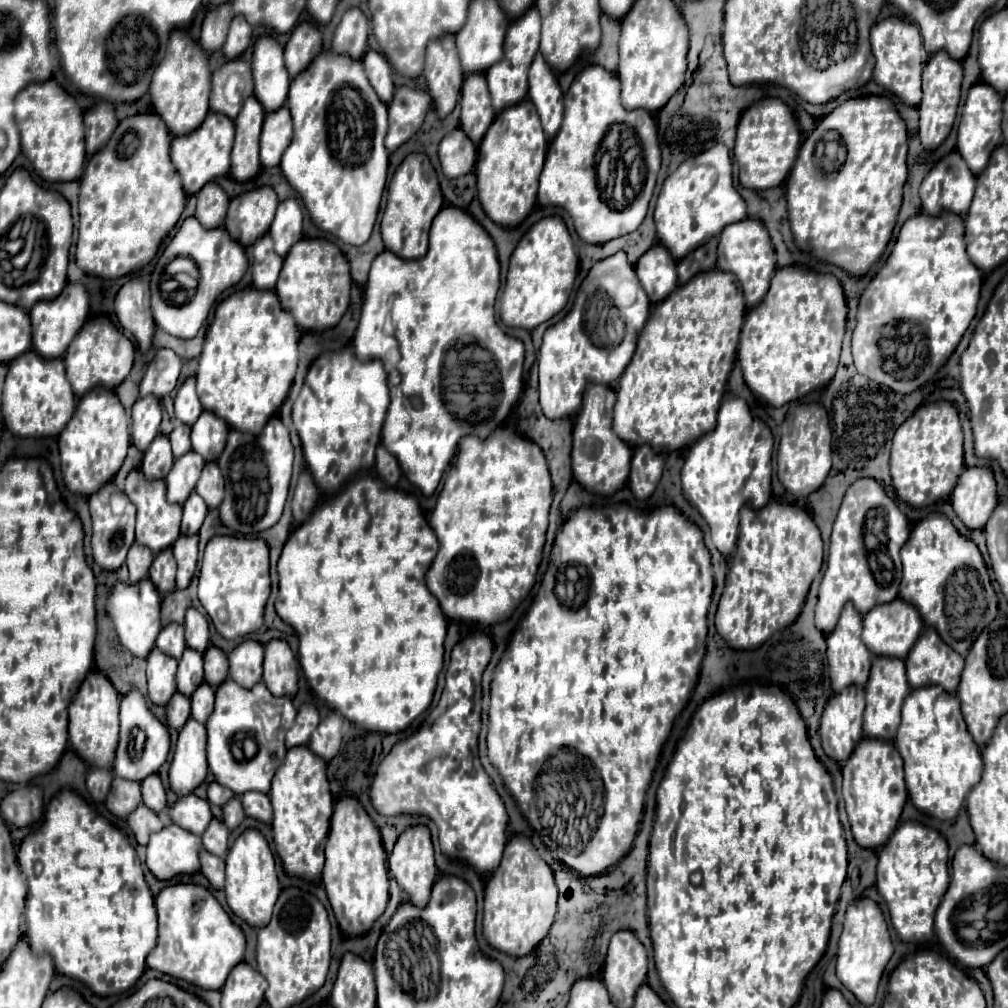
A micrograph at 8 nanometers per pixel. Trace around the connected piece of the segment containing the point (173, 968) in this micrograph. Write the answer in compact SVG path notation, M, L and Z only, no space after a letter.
M174 884L156 896L158 946L146 958L148 968L186 980L204 990L220 990L230 970L242 962L244 934L218 900L198 884Z

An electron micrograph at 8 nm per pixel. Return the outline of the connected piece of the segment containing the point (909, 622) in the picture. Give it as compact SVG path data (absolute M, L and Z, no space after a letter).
M896 598L888 604L880 604L874 606L866 616L864 616L864 632L862 632L862 640L868 646L868 650L876 656L888 656L888 658L900 658L906 660L912 644L918 640L920 632L922 632L922 620L920 614L916 612L916 608L912 608L910 604L906 604L904 600Z

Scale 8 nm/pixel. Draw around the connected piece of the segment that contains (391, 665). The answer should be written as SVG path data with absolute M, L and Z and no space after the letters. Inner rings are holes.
M362 476L362 478L354 480L352 484L348 484L344 490L340 490L340 494L334 496L330 502L318 506L312 512L310 520L306 520L302 526L298 526L290 534L290 538L288 538L284 550L282 550L282 556L278 560L278 576L280 576L280 586L278 588L280 588L280 592L278 592L278 598L276 598L276 612L286 624L290 624L296 630L298 660L300 660L302 672L304 672L310 688L332 710L340 712L346 720L350 720L352 724L364 728L368 732L380 732L380 734L402 732L432 702L438 672L442 670L444 638L446 638L446 626L448 626L448 620L440 612L440 604L436 604L436 598L428 592L426 580L424 580L426 570L428 570L430 562L434 560L436 552L438 552L438 540L436 540L432 528L428 526L428 522L424 520L424 516L420 512L420 506L418 506L418 500L410 494L386 488L376 476Z

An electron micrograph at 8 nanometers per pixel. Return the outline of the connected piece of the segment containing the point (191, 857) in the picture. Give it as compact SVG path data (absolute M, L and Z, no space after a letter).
M170 824L150 836L146 846L146 866L156 880L172 880L174 876L194 876L200 872L202 838Z

